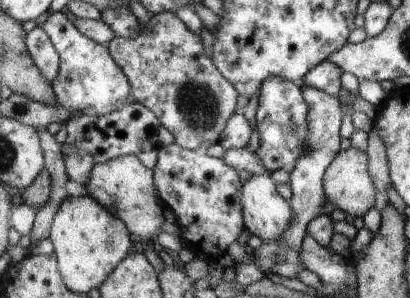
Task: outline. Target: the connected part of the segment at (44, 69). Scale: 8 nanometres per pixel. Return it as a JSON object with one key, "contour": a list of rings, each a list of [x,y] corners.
{"contour":[[[36,27],[26,34],[25,44],[27,52],[40,73],[43,74],[44,79],[52,84],[59,75],[61,59],[51,38],[48,37],[47,33],[44,33],[42,28]]]}

